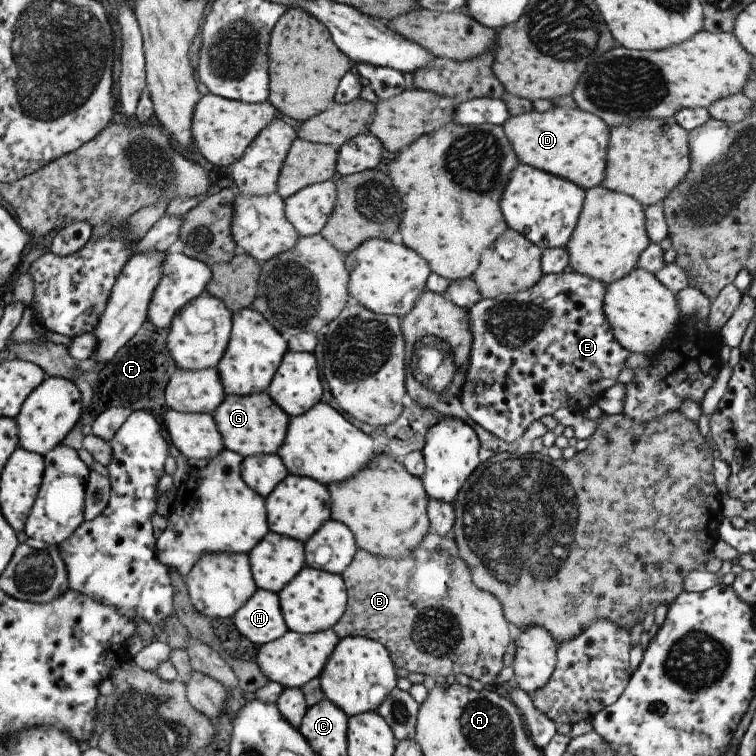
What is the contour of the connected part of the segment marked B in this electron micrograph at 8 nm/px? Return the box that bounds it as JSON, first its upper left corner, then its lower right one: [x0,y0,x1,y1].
[332,531,509,687]

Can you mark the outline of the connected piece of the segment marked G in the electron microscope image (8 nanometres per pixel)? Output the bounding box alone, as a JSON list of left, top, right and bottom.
[211,392,289,457]

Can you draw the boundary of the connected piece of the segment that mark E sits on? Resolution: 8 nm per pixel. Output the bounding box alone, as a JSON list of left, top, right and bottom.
[457,269,631,443]

